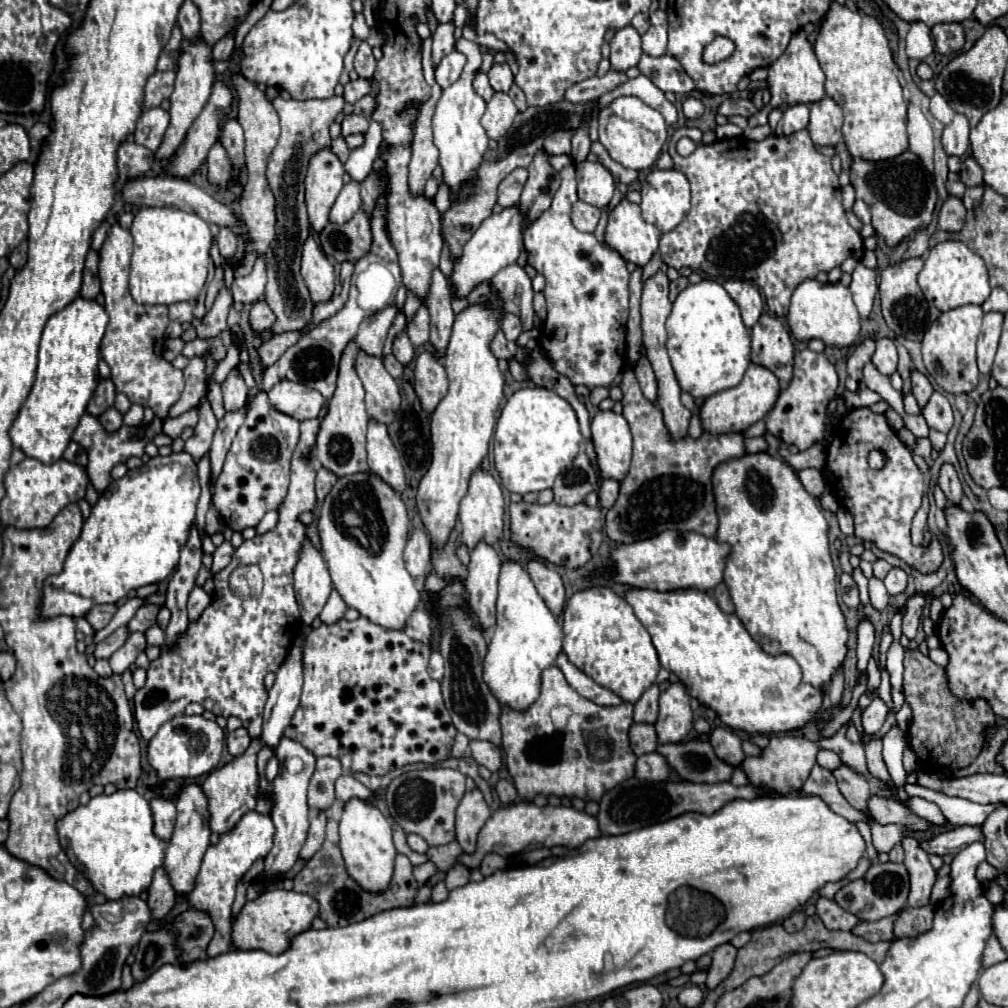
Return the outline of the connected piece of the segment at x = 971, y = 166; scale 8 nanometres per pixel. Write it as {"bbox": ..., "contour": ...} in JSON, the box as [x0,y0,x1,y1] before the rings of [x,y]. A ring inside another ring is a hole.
{"bbox":[960,156,984,186],"contour":[[[968,156],[964,160],[962,170],[960,170],[960,178],[962,178],[962,182],[966,186],[980,186],[980,184],[984,184],[984,180],[982,180],[982,168],[980,168],[980,164],[972,156]]]}

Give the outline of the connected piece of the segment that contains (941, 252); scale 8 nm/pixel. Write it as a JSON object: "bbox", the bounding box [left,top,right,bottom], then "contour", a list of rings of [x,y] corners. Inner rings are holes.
{"bbox":[918,240,990,312],"contour":[[[952,240],[940,242],[928,252],[928,258],[924,260],[924,268],[918,274],[918,284],[926,300],[934,302],[940,312],[946,312],[964,304],[982,304],[990,296],[988,270],[984,260],[976,252],[972,252],[966,244],[952,242]]]}

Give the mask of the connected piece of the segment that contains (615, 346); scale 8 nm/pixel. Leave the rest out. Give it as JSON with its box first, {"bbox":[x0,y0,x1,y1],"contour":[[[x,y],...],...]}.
{"bbox":[524,166,630,390],"contour":[[[566,166],[560,170],[562,184],[554,194],[552,206],[532,222],[528,234],[524,236],[524,246],[528,252],[528,264],[532,264],[544,278],[546,278],[546,304],[548,316],[542,326],[540,348],[550,358],[556,372],[564,374],[574,386],[584,384],[590,390],[596,386],[608,386],[612,380],[624,370],[626,364],[626,322],[628,322],[628,278],[630,272],[626,268],[624,258],[616,252],[606,248],[596,240],[590,232],[580,232],[574,228],[570,220],[572,202],[578,200],[576,196],[576,176],[574,166]]]}

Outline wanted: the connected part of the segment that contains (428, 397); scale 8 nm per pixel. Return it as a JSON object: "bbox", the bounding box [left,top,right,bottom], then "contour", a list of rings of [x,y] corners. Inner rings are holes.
{"bbox":[414,352,448,412],"contour":[[[422,352],[416,358],[414,376],[414,390],[422,402],[422,408],[426,412],[434,412],[438,402],[448,392],[448,378],[442,362],[434,354]]]}

